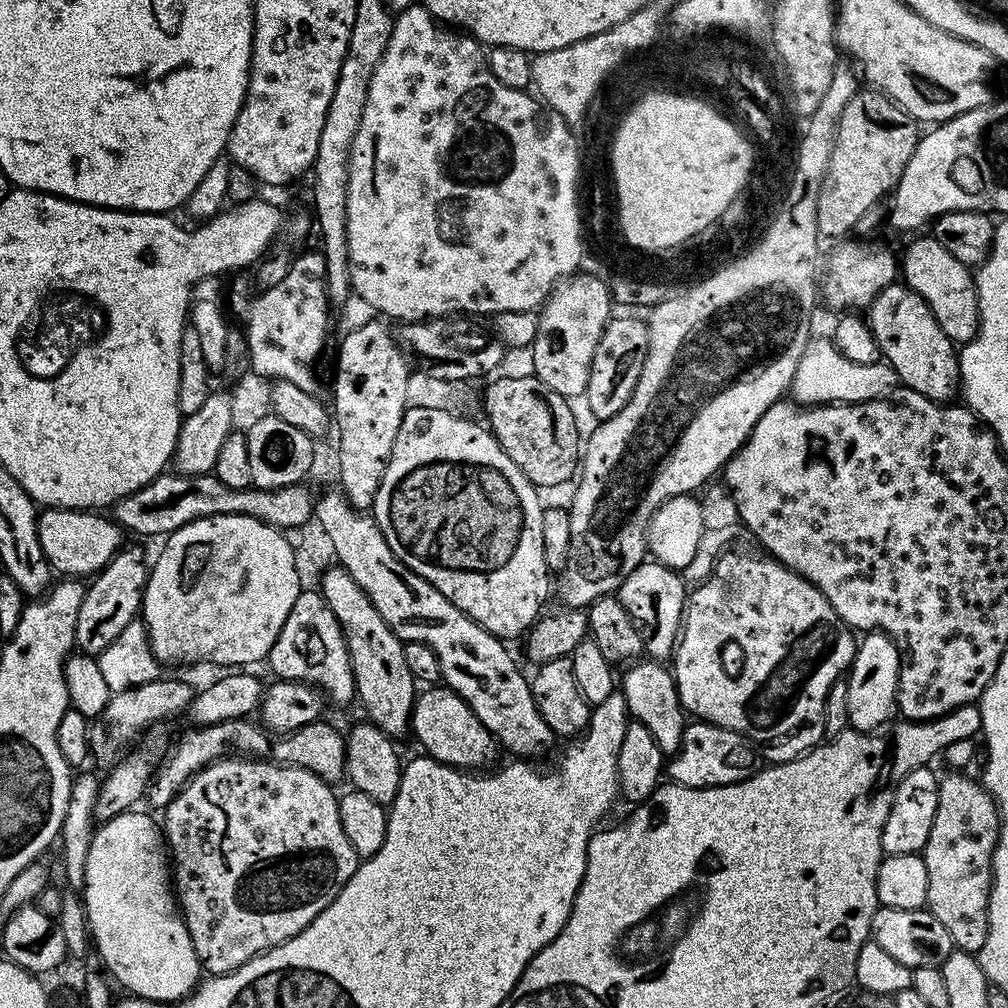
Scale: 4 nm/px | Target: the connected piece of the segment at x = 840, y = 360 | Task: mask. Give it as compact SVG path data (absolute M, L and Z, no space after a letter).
M813 339L804 349L798 370L792 379L791 395L801 405L861 404L863 400L879 400L897 387L896 371L887 366L850 362L836 349L831 339Z

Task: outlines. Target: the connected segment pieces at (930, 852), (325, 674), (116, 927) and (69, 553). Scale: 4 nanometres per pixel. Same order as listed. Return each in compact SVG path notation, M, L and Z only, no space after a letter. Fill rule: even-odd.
M952 770L947 773L948 777L943 777L940 780L940 789L938 790L938 810L934 814L934 826L930 826L930 838L926 838L926 846L922 853L926 862L926 878L928 879L928 911L934 914L934 918L938 918L938 922L942 922L942 926L946 926L946 931L949 932L953 945L959 951L970 952L973 954L979 953L980 948L986 942L988 937L988 895L992 892L992 854L996 849L996 842L1000 839L1000 813L996 807L996 801L992 799L987 788L979 779L971 780L970 777L964 776L963 771Z
M301 591L274 646L268 651L266 664L272 667L273 677L313 685L321 693L329 692L340 704L356 696L356 683L352 677L352 663L344 635L338 626L338 618L334 618L319 591Z
M129 810L95 829L86 858L82 901L88 915L90 940L99 953L111 979L125 988L125 993L141 1000L175 1002L184 999L201 983L200 959L194 950L190 930L174 899L174 880L170 875L170 853L161 825L141 810Z
M45 507L39 513L36 529L48 565L64 578L96 576L116 556L126 540L125 533L115 519L108 517L107 520L104 514L96 510Z

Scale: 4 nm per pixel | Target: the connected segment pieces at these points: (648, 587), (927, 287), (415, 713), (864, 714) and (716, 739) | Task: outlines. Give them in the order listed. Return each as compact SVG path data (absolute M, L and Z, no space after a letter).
M643 562L621 582L618 589L618 597L622 606L640 632L643 651L657 662L667 661L676 651L676 642L682 627L686 603L686 587L684 588L683 582L680 581L680 576L681 573L677 569L667 568L659 562Z
M920 234L902 256L902 280L908 287L921 296L930 306L934 318L938 318L938 326L942 326L942 334L950 338L953 344L963 346L976 337L978 313L976 311L976 277L969 265L958 262L942 242L938 242L930 234Z
M447 686L432 688L429 692L421 691L416 697L416 707L412 709L411 731L416 731L416 736L420 739L420 744L425 753L434 760L439 760L442 764L451 764L453 768L461 770L480 770L483 764L488 764L492 760L492 755L498 752L498 744L492 733L482 726L482 722L466 706L466 702L456 692Z
M872 630L859 637L856 657L852 659L852 667L846 673L846 683L848 722L855 731L872 732L883 729L893 719L891 716L897 715L896 693L900 686L900 655L885 632Z
M701 720L685 723L680 748L666 764L667 779L691 788L713 788L742 782L753 767L751 758L744 756L744 744L746 738L741 732L719 728L716 724Z

